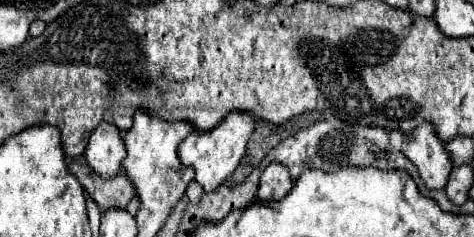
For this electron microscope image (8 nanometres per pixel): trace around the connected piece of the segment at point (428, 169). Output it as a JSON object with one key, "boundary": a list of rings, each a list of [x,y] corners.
{"boundary":[[[426,121],[404,135],[402,153],[416,165],[428,189],[444,189],[448,185],[448,175],[454,167],[452,155],[446,151],[432,123]]]}

